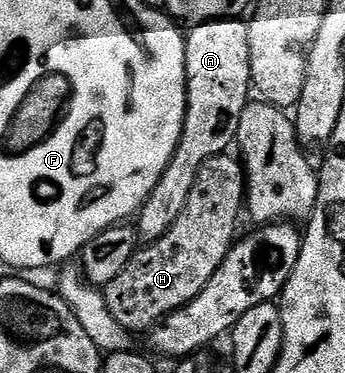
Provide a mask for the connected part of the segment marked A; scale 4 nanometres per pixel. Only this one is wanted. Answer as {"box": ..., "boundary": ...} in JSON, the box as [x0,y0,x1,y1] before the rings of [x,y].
{"box":[136,18,253,245],"boundary":[[[239,18],[212,20],[211,23],[194,25],[188,31],[185,44],[184,128],[167,170],[136,217],[140,245],[154,244],[174,225],[187,204],[203,162],[209,157],[224,155],[228,147],[236,143],[239,119],[251,100],[253,87],[250,76],[250,32],[246,21]]]}

